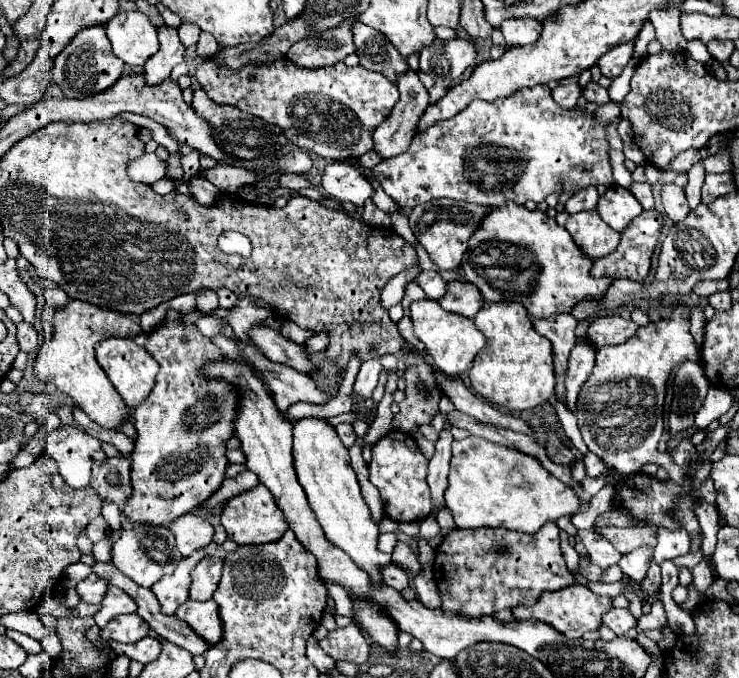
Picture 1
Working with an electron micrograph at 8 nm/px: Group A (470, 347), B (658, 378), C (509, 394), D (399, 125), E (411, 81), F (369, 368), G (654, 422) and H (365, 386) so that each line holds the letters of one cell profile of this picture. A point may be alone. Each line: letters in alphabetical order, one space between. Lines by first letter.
A
B G
C
D E
F H

